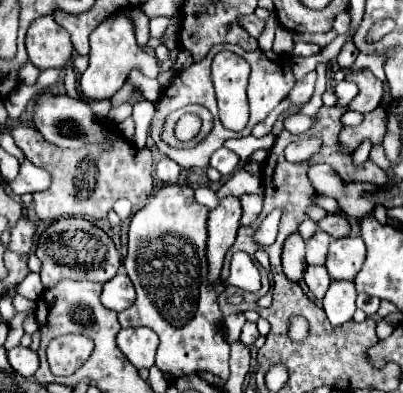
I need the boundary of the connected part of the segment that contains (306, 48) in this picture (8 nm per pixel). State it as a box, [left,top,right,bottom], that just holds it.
[293,42,321,57]

